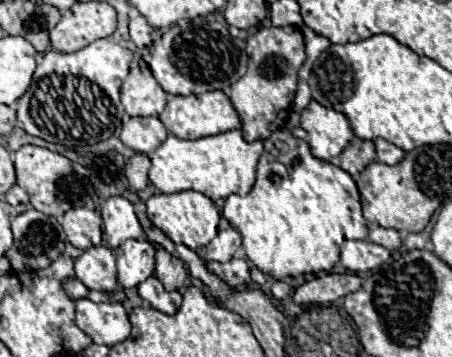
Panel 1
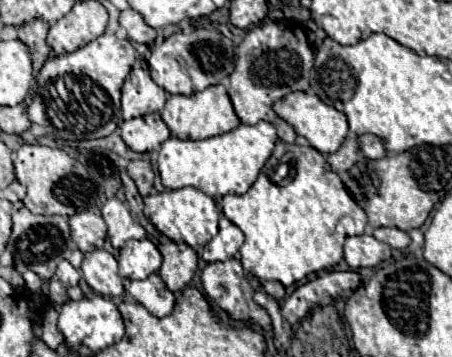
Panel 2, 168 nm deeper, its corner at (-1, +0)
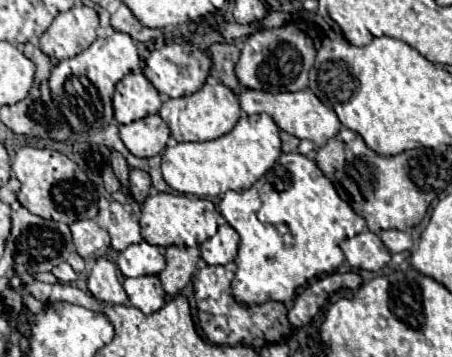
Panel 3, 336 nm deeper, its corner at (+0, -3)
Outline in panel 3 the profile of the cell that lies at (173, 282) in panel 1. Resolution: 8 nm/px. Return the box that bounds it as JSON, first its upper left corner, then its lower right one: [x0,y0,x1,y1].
[159,247,199,295]

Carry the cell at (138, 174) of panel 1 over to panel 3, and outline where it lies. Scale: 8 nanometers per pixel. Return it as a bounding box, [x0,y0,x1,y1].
[129,169,151,203]

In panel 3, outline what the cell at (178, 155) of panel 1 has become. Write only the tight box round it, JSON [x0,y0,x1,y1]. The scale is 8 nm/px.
[163,113,281,197]

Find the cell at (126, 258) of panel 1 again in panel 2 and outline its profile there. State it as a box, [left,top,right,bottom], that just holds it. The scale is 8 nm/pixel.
[118,238,162,280]

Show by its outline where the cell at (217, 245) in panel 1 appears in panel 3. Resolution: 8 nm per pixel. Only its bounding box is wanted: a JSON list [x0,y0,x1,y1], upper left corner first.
[201,223,239,265]

